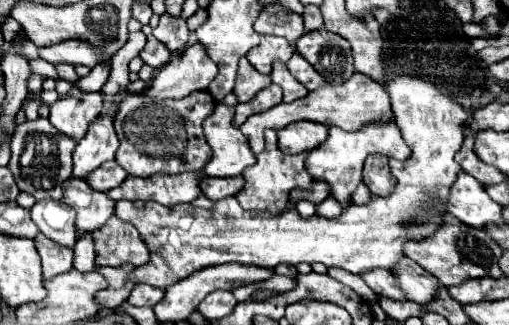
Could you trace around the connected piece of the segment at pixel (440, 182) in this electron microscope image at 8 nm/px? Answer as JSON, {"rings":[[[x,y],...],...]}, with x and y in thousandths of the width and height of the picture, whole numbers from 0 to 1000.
{"rings":[[[776,237],[760,262],[760,286],[768,298],[768,329],[776,348],[776,372],[792,409],[796,440],[807,452],[807,483],[800,495],[764,492],[764,514],[780,569],[772,594],[760,606],[729,600],[729,612],[717,631],[690,625],[666,668],[639,674],[627,662],[615,668],[591,668],[583,643],[568,643],[552,655],[548,668],[525,668],[525,655],[485,655],[473,643],[462,606],[446,606],[426,618],[415,643],[387,643],[379,631],[344,631],[344,637],[320,637],[305,618],[234,618],[226,637],[226,662],[250,686],[257,686],[265,705],[273,705],[273,723],[281,748],[289,754],[297,791],[293,809],[281,822],[261,828],[253,840],[253,865],[281,865],[301,883],[332,883],[375,840],[434,815],[434,809],[497,809],[497,815],[525,815],[544,822],[552,809],[564,815],[587,815],[587,809],[635,809],[639,822],[670,822],[690,840],[709,840],[713,828],[772,828],[780,803],[796,785],[792,754],[804,735],[831,735],[855,717],[866,692],[866,662],[859,655],[861,637],[876,622],[884,594],[886,563],[894,557],[908,523],[894,502],[894,471],[906,458],[914,428],[914,391],[921,354],[910,342],[902,317],[882,305],[878,292],[862,286],[855,262],[847,262],[839,243],[819,237]]]}

